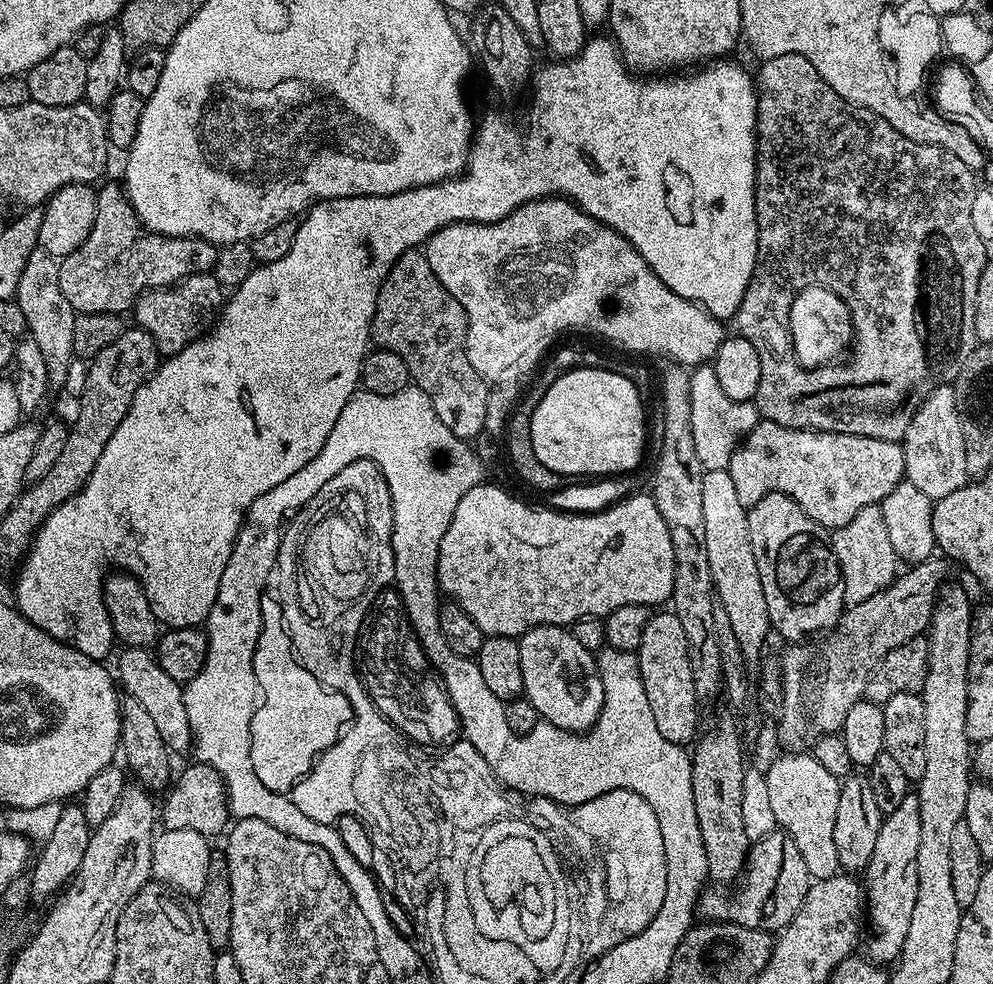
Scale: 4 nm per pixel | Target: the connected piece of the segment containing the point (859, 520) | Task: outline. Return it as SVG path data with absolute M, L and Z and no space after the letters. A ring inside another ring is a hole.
M879 504L862 506L862 510L858 510L858 514L854 514L854 518L850 518L850 522L846 522L846 526L835 529L831 533L830 543L840 567L840 577L844 583L844 599L849 605L866 602L866 598L874 598L874 594L878 594L883 588L890 586L896 579L898 557L894 554L894 546L890 546L890 534L886 531L886 518L882 518Z

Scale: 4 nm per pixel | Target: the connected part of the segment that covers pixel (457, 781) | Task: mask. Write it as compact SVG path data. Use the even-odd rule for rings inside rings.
M365 459L339 465L333 471L331 478L325 484L320 485L320 488L314 494L314 498L310 498L310 502L291 517L290 528L291 524L293 530L296 531L296 537L292 540L292 548L296 551L296 557L292 560L292 585L278 592L278 599L284 611L284 621L288 627L288 636L292 639L292 650L296 653L296 658L300 661L302 667L310 670L310 674L314 674L314 678L318 678L318 682L322 682L326 687L333 688L336 692L342 693L351 704L353 716L352 726L347 727L341 733L339 739L333 742L328 749L317 757L311 771L305 773L291 788L290 795L294 806L298 806L298 810L302 810L302 814L306 814L306 818L310 818L314 822L322 822L323 824L335 823L340 816L348 813L353 813L357 816L368 816L368 820L372 824L376 824L376 828L380 828L380 832L388 832L388 840L396 840L396 844L400 844L400 852L456 852L456 868L452 868L452 872L462 872L464 860L480 860L480 862L486 862L486 856L490 854L490 850L494 846L512 840L513 818L525 818L525 810L520 809L520 804L516 801L519 799L515 795L510 794L509 789L501 784L500 779L490 770L486 758L482 758L482 754L478 750L474 750L474 746L469 740L463 738L457 739L455 742L449 743L445 747L449 748L445 752L438 753L437 756L431 756L428 753L431 751L412 743L401 729L393 727L381 715L368 693L367 685L356 674L360 627L364 625L364 618L372 608L376 600L374 599L375 596L387 584L389 587L396 579L394 550L392 549L392 495L388 489L386 478L380 473L380 465L374 463L373 460ZM408 840L436 840L436 844L408 844Z

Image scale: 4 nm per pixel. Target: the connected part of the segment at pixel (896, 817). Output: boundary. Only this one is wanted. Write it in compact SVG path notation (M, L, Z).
M909 794L906 798L902 798L902 802L898 805L898 810L887 813L885 815L882 826L878 830L878 842L874 842L874 854L870 854L870 862L868 867L862 873L862 887L866 893L866 924L872 927L872 937L868 940L868 952L866 951L867 959L872 963L881 966L891 965L899 960L900 951L906 942L906 934L910 931L910 918L914 915L914 902L918 898L918 846L922 842L922 814L920 813L920 798L919 795Z

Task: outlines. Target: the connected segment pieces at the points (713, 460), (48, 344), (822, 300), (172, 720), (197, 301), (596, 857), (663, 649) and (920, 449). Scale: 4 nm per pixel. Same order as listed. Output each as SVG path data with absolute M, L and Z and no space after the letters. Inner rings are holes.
M711 366L697 367L691 377L690 426L694 430L694 450L698 453L698 462L702 462L709 472L725 470L740 441L758 422L755 403L726 398L722 386L718 386L718 374L714 374Z
M37 246L34 254L30 254L30 259L26 261L26 270L22 270L15 302L22 310L27 335L32 336L34 342L38 342L38 350L42 350L49 385L63 386L74 359L74 322L78 313L70 306L70 302L66 302L66 294L62 294L57 257L46 254Z
M811 284L809 288L803 288L796 294L794 302L790 306L788 315L788 330L792 338L792 349L796 355L796 361L804 368L821 368L823 364L831 364L844 352L844 347L851 345L854 340L852 330L852 311L847 302L838 293L822 284Z
M147 648L123 649L124 653L117 662L115 671L118 673L118 684L133 700L137 700L150 714L154 721L158 734L162 734L162 742L168 748L169 753L184 752L193 747L192 731L190 730L190 718L187 717L186 702L184 701L184 689L177 680L170 678L166 670L156 661L155 655Z
M192 272L186 279L169 284L167 288L150 288L143 292L134 305L135 323L148 331L156 339L156 347L165 357L169 357L182 351L190 341L196 339L196 327L199 326L200 319L207 312L215 313L225 300L222 286L211 272Z
M612 792L606 798L600 798L592 804L586 804L579 808L584 814L590 810L590 822L598 824L587 824L594 826L589 828L594 832L602 832L602 842L597 850L589 851L590 834L570 834L558 840L559 852L556 857L558 866L565 873L577 872L581 881L589 885L598 886L602 890L616 892L616 946L623 942L637 939L647 931L647 927L659 919L662 913L662 902L664 901L664 860L666 854L662 854L662 840L656 826L656 818L652 810L634 794L628 792ZM616 810L620 810L616 814ZM581 838L588 838L580 844ZM564 847L564 849L562 848Z
M660 610L657 614L649 615L646 622L646 631L642 634L642 642L636 652L636 657L640 663L640 673L642 674L642 686L646 686L646 698L650 702L650 710L654 713L654 722L658 726L658 734L670 742L681 746L688 746L697 739L698 727L696 723L700 720L700 712L696 709L698 697L694 690L694 674L690 670L690 658L688 657L688 647L686 646L686 630L682 630L682 622L671 610Z
M941 384L935 389L932 404L924 404L911 413L908 429L902 441L904 475L922 494L935 502L963 488L970 477L966 470L966 446L962 442L962 422L956 405L956 389L952 384Z

